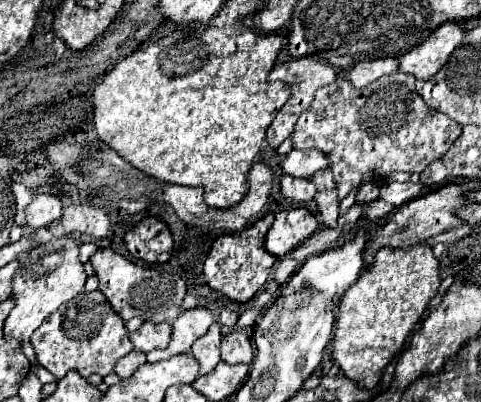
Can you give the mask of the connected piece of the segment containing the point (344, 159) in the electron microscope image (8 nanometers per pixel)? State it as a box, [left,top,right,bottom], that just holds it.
[292,71,462,201]

